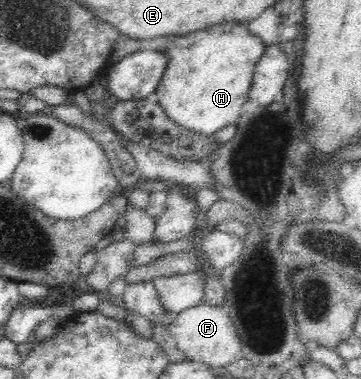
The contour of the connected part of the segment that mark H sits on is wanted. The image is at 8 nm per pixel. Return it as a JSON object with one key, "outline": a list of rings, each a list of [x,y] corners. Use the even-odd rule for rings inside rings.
{"outline":[[[225,22],[195,34],[167,36],[157,44],[157,50],[163,50],[168,56],[168,65],[154,93],[165,114],[175,124],[211,137],[217,130],[238,122],[242,109],[249,104],[255,64],[265,50],[261,38],[237,22]]]}

